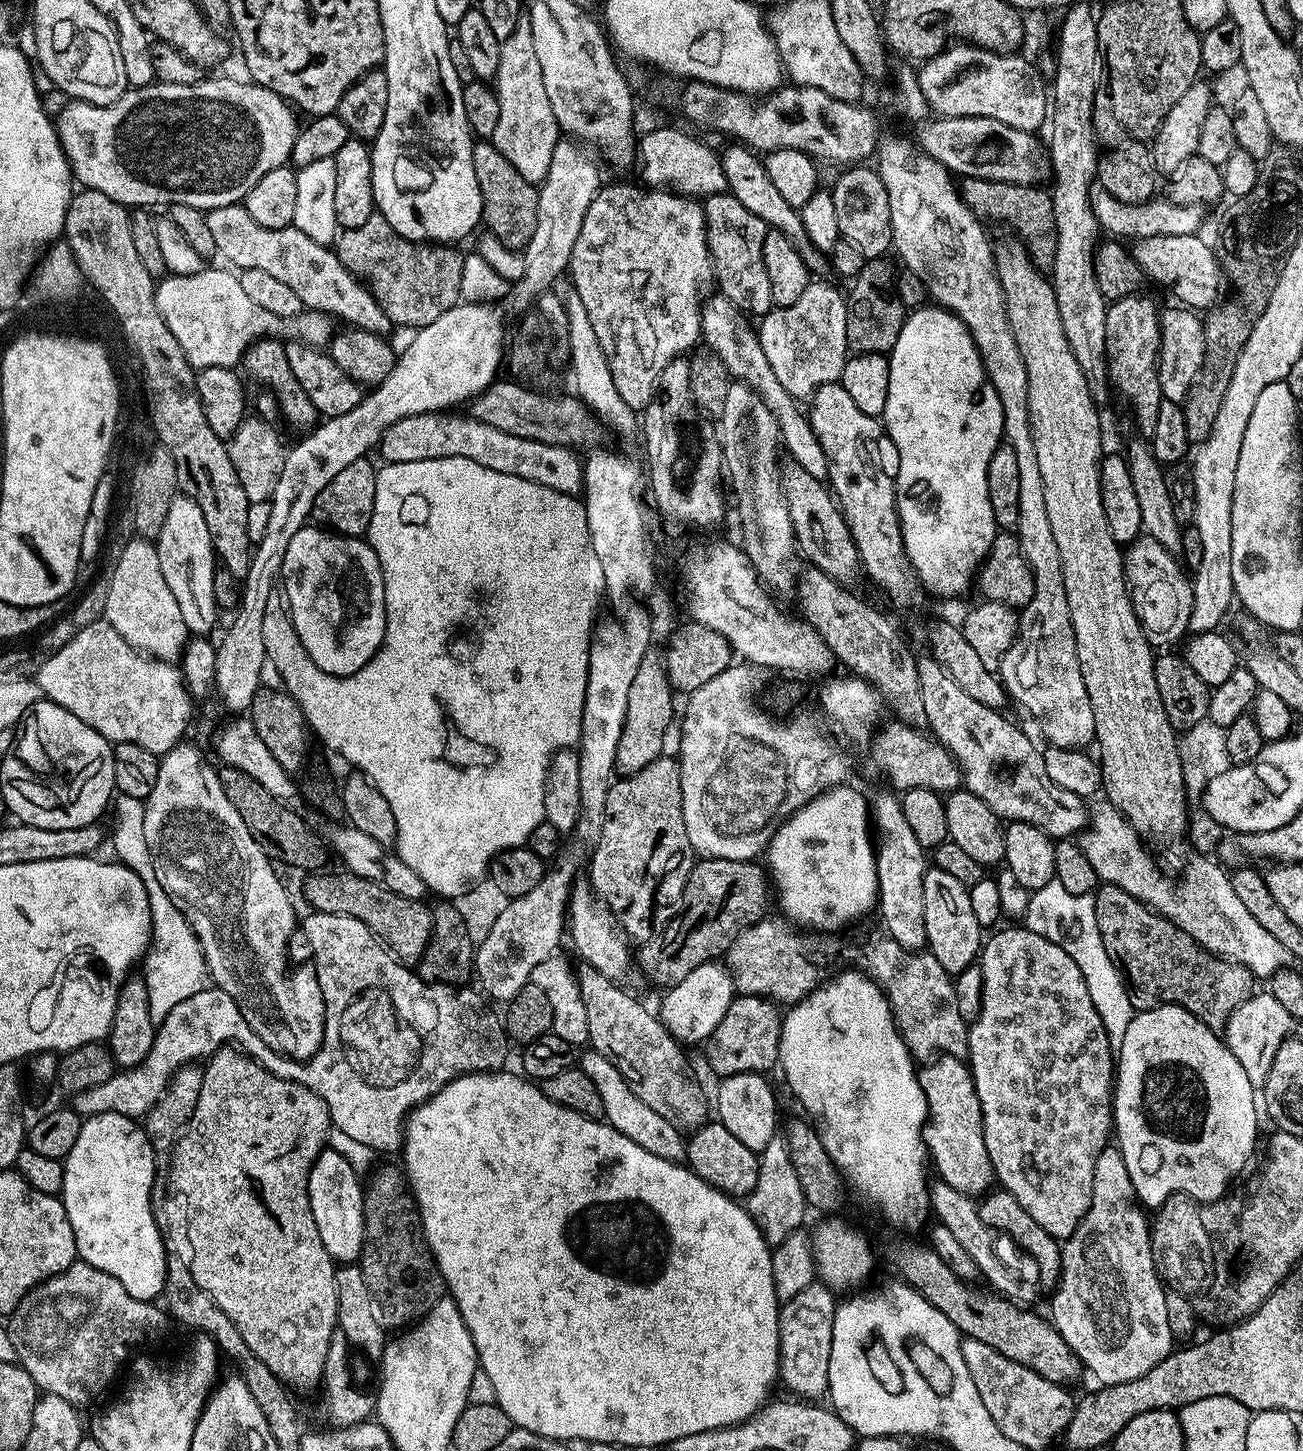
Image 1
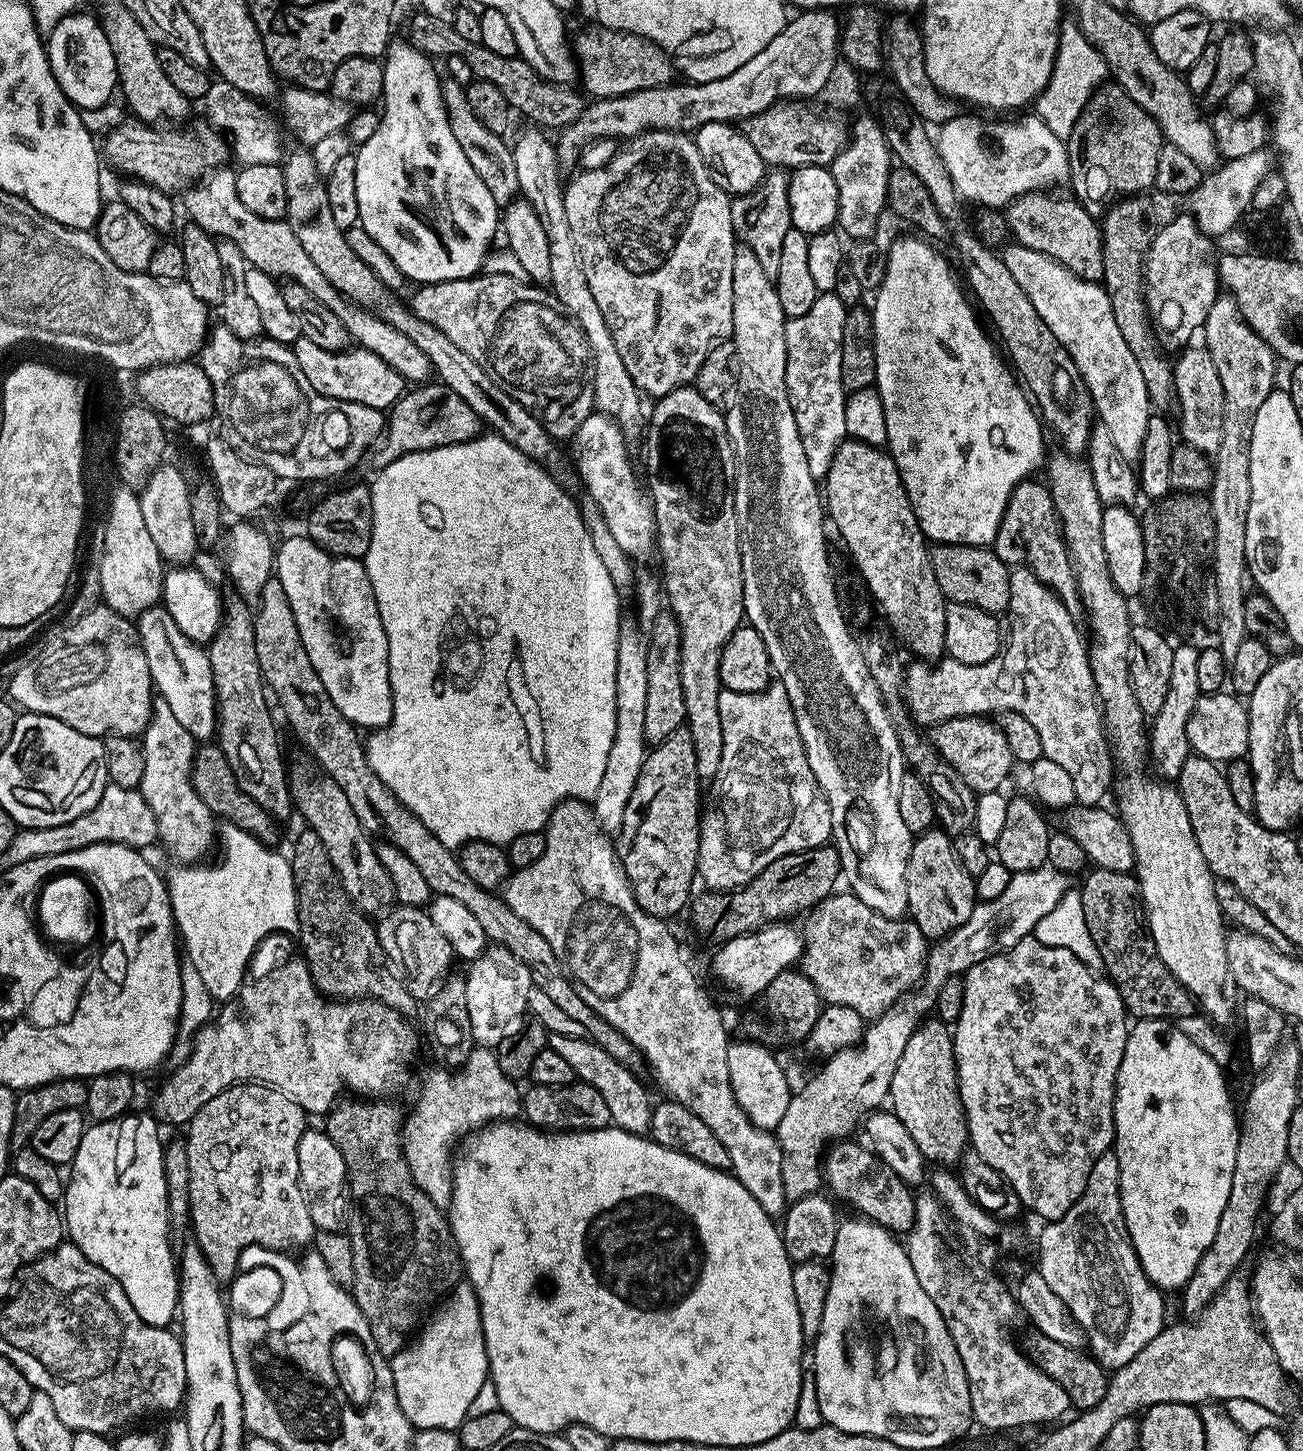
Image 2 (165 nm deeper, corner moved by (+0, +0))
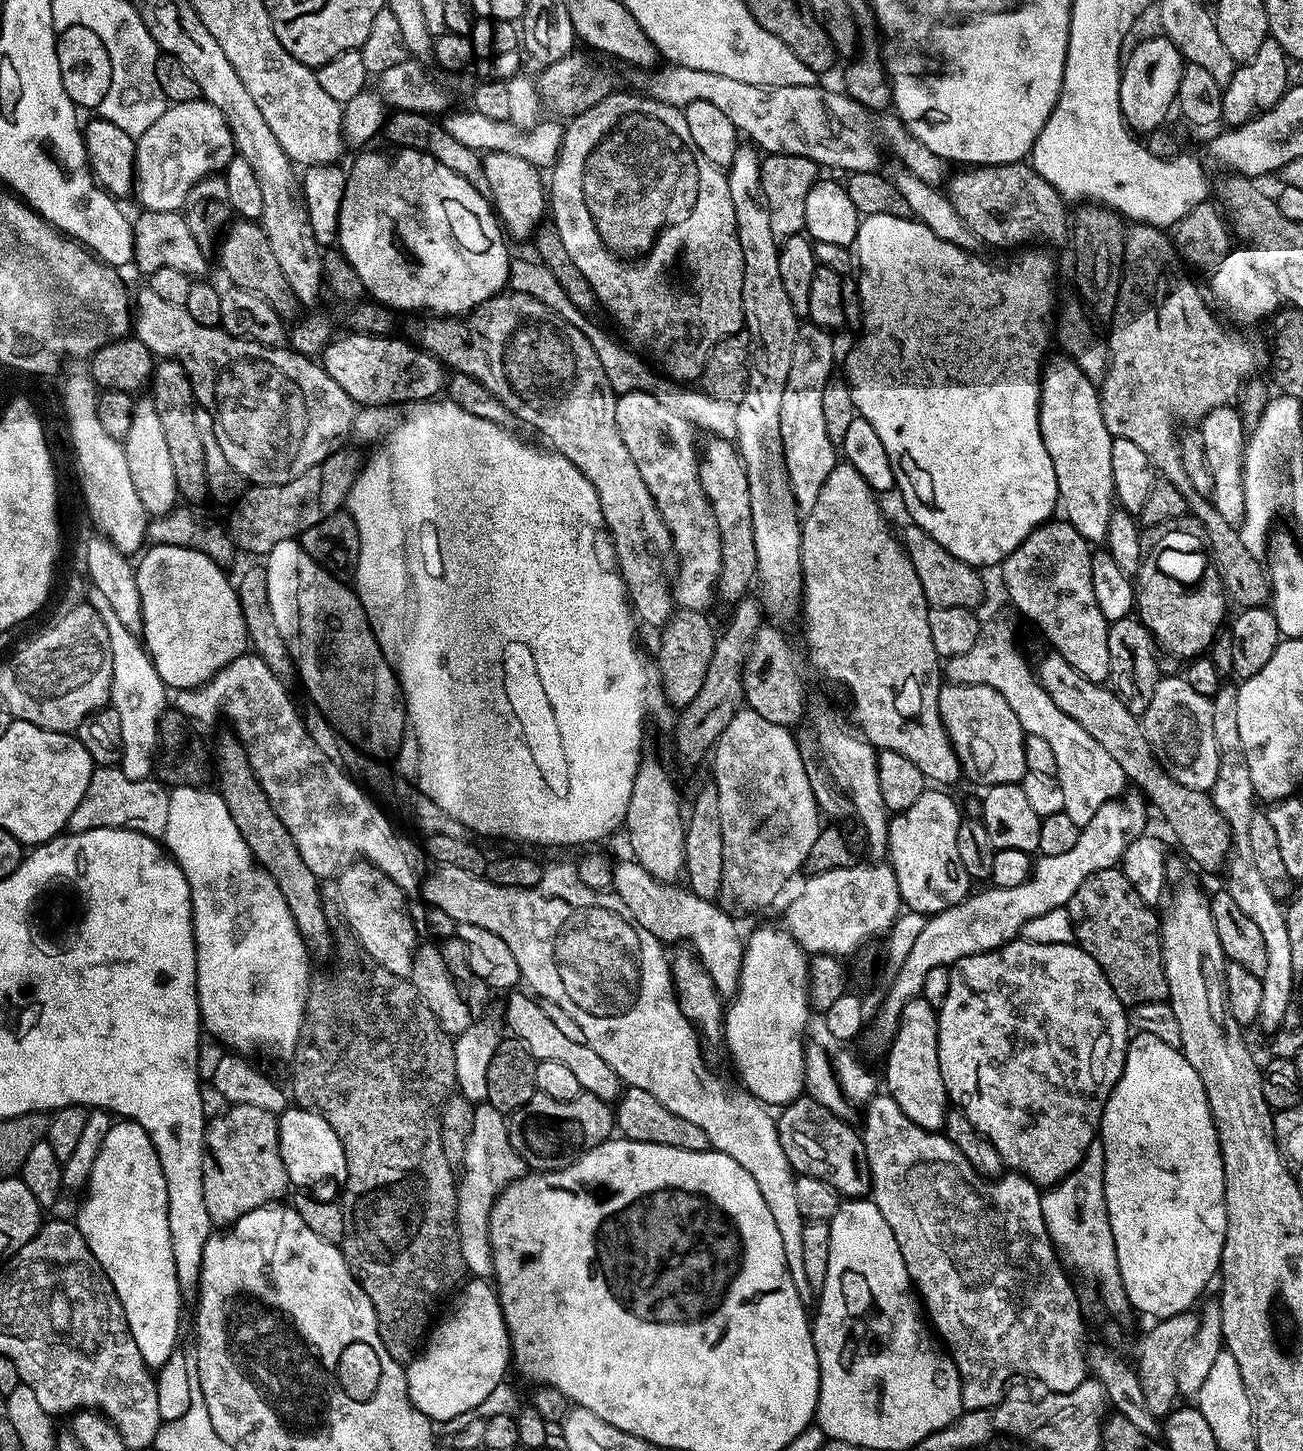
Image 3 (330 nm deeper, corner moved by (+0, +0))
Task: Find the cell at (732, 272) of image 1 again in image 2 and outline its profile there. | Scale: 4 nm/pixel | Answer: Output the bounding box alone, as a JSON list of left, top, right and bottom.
[732,170,793,278]

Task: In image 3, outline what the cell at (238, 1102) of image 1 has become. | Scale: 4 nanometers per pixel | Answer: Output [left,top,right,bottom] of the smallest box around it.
[204,1104,290,1226]

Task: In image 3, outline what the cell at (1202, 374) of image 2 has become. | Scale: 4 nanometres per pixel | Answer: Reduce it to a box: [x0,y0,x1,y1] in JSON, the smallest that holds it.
[1198,406,1246,525]

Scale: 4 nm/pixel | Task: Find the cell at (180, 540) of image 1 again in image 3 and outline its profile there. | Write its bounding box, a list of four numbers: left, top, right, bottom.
[122,398,180,517]

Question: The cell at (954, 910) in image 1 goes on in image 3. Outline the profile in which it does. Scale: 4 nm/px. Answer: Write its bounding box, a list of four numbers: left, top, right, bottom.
[886,790,970,918]

